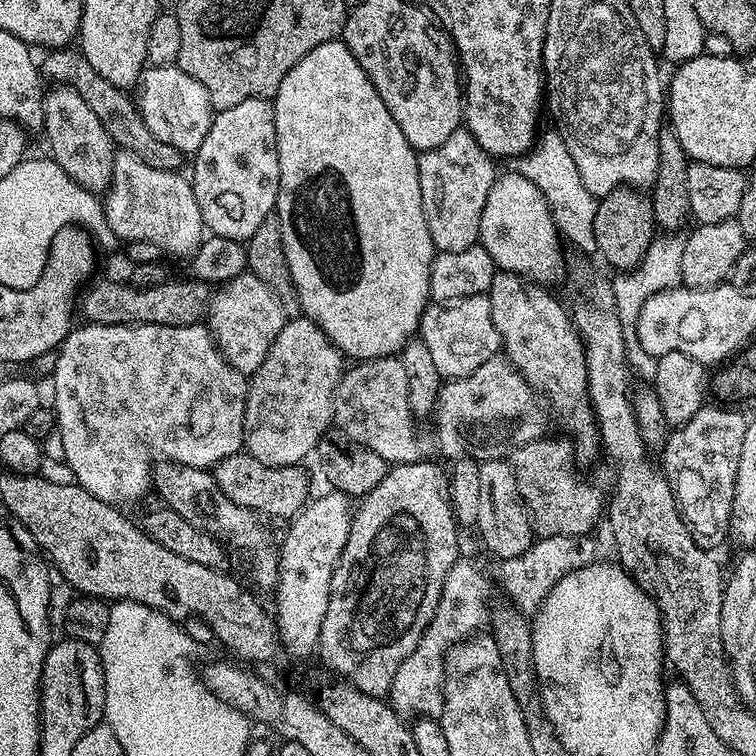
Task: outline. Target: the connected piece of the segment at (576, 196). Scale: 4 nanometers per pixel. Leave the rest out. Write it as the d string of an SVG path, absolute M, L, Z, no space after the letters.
M549 130L545 136L543 133L533 144L532 149L519 157L518 164L520 175L530 178L530 182L534 182L538 190L542 190L556 227L560 229L567 243L569 245L572 243L574 247L581 248L584 252L595 253L597 247L594 218L598 200L590 194L590 190L586 190L582 174L578 174L578 166L574 166L574 158L570 158L570 150L566 150L566 142L562 142L560 133L555 130Z

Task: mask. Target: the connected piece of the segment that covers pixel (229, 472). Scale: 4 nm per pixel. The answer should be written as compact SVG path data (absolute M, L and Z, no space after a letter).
M239 452L217 464L212 470L219 488L232 502L258 514L290 520L301 511L309 501L308 478L304 468L299 465L272 467L259 462L247 452Z

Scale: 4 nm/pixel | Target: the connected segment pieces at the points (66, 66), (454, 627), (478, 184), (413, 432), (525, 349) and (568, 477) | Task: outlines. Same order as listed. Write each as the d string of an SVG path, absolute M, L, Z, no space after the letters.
M72 46L53 48L45 56L48 57L44 61L41 59L38 64L43 79L53 80L50 81L53 85L64 85L77 91L79 97L94 110L95 117L102 122L117 149L142 158L142 162L146 162L146 166L154 166L154 170L180 172L183 169L184 160L186 164L185 153L174 150L174 146L166 146L166 142L158 142L154 134L150 134L137 101L133 97L131 100L128 97L131 95L125 89L116 88L110 82L106 82L106 78L102 78L102 74L98 74L98 70L94 70L94 66L86 62L79 50Z
M468 554L461 555L454 566L450 566L450 574L446 574L442 598L430 626L424 631L414 654L410 654L410 658L398 666L398 674L394 674L392 688L387 694L393 710L404 718L440 717L444 705L444 653L457 641L479 633L483 629L480 627L483 624L485 627L489 620L488 576Z
M461 126L442 142L442 146L434 146L434 150L419 153L418 182L422 186L422 210L426 210L426 226L430 226L430 238L437 252L457 252L470 250L479 241L482 226L482 210L486 207L486 198L490 198L490 186L494 186L498 169L495 168L493 157L488 155L468 132Z
M396 356L353 363L336 387L332 418L335 427L353 445L368 448L393 465L416 464L425 459L424 440L416 429L418 420L412 415L410 394L406 388L406 366L402 366Z
M497 270L494 274L494 282L490 282L490 290L487 292L490 302L490 314L494 318L494 326L500 335L500 346L503 355L526 378L526 382L537 393L548 395L554 411L560 415L560 424L572 435L571 443L576 443L575 451L581 457L592 456L596 447L601 447L597 425L594 423L592 402L588 396L588 363L584 353L584 339L576 325L572 323L569 309L564 308L547 292L547 287L541 286L523 275Z
M548 439L526 442L526 446L518 446L518 450L514 450L510 457L516 485L532 518L533 533L537 537L587 537L605 515L605 493L603 496L590 481L584 480L583 474L576 469L577 457L568 456L567 443L564 445L560 440Z

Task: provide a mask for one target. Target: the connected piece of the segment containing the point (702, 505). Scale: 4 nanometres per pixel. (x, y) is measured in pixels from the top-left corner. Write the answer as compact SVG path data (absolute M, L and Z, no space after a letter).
M705 406L698 410L698 414L694 414L694 418L690 418L690 422L673 427L671 431L667 433L667 437L662 445L662 452L664 452L664 464L662 460L662 471L664 477L668 480L668 485L672 488L672 493L676 499L676 508L680 512L681 518L683 518L684 523L688 525L689 532L692 533L694 542L700 548L706 548L709 550L716 550L723 540L727 541L729 539L728 534L728 523L730 522L730 506L734 506L734 478L738 478L738 462L740 461L740 455L742 451L742 437L746 434L746 426L748 425L748 420L746 416L743 416L743 411L737 410L732 406L715 406L716 408L711 408L711 406Z

